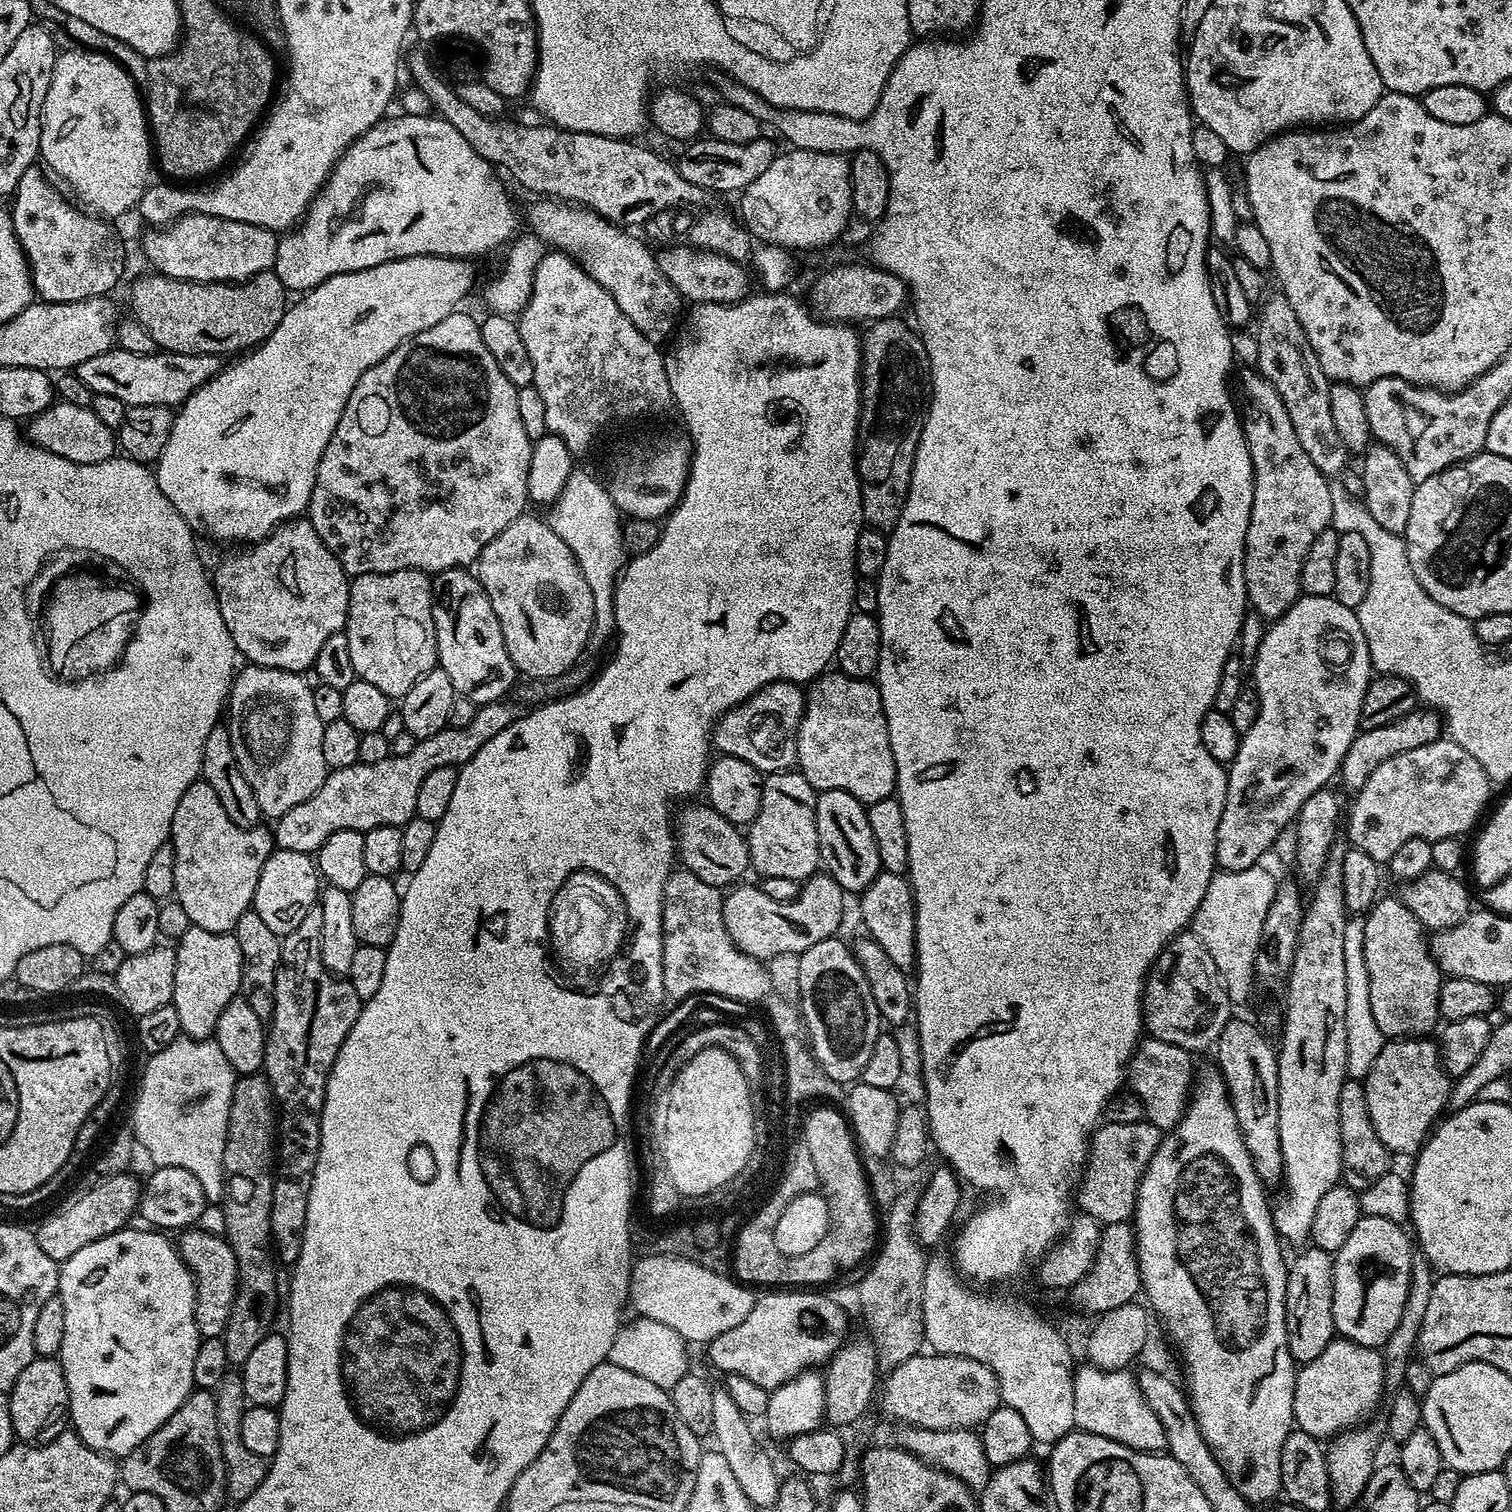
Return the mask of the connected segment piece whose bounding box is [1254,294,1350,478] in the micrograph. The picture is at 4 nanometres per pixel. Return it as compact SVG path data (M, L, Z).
M1282 294L1270 296L1259 305L1254 316L1254 335L1258 342L1255 367L1278 392L1278 398L1282 398L1282 406L1286 406L1286 414L1290 414L1290 423L1294 426L1294 434L1298 434L1298 442L1302 450L1306 450L1310 462L1318 466L1323 476L1339 477L1336 475L1347 466L1350 453L1330 414L1329 378L1320 369L1318 358L1306 338L1306 330L1302 330L1302 322L1298 322L1298 314L1294 314L1294 306L1290 306Z

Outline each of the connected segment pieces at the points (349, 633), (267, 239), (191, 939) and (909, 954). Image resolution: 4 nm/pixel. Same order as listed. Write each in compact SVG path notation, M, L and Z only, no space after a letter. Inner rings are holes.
M413 568L351 577L344 633L346 642L350 642L350 659L354 661L356 679L371 682L390 698L403 698L418 678L437 667L432 581L429 573Z
M190 212L187 216L178 218L173 224L161 227L159 230L152 230L144 240L144 256L153 264L155 271L162 276L178 278L179 280L189 280L190 282L202 282L203 284L239 284L241 280L249 280L251 276L257 276L269 271L276 263L276 246L278 243L277 233L271 232L269 228L262 226L250 226L250 222L230 222L230 218L214 218L206 214Z
M191 926L175 941L176 969L172 1005L178 1010L183 1035L192 1040L207 1040L222 1018L222 1010L237 999L242 978L242 949L232 932L211 932Z
M881 870L874 882L859 893L860 916L864 919L863 931L871 936L886 955L894 962L894 966L905 970L916 966L916 905L912 899L912 885L907 875L899 876L893 872Z

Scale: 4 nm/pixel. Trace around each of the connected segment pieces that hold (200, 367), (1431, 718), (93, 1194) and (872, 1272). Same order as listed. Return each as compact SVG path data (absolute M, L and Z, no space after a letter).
M119 346L98 354L98 358L86 358L86 362L74 369L93 394L111 394L133 408L155 404L179 406L221 370L222 360L218 356L191 356L163 350L157 350L151 356L139 356Z
M1417 706L1386 726L1357 731L1354 742L1350 742L1350 750L1346 750L1346 758L1340 763L1339 783L1344 783L1349 788L1349 793L1355 794L1362 786L1366 786L1366 778L1370 778L1370 774L1374 774L1374 770L1378 770L1378 766L1386 762L1386 758L1394 758L1394 754L1402 754L1418 746L1426 746L1441 739L1441 736L1442 717L1439 712L1427 706Z
M112 1174L109 1180L101 1182L97 1188L81 1194L77 1200L68 1200L57 1212L52 1212L40 1225L35 1225L38 1246L50 1258L57 1262L68 1260L82 1246L90 1246L90 1242L98 1242L98 1238L106 1238L119 1232L129 1223L131 1216L137 1215L140 1206L141 1181L127 1174Z
M912 1188L894 1200L886 1212L886 1236L883 1235L880 1249L871 1261L873 1264L858 1286L858 1304L876 1348L877 1367L884 1372L917 1355L925 1341L921 1300L927 1257L915 1236L918 1200L919 1193Z

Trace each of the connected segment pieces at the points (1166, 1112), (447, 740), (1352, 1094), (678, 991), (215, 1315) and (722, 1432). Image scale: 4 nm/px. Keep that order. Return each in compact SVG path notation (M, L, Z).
M1151 1038L1141 1039L1136 1052L1128 1062L1126 1084L1136 1096L1140 1096L1140 1104L1144 1107L1143 1114L1146 1120L1161 1130L1171 1130L1180 1121L1188 1110L1188 1101L1192 1085L1194 1083L1194 1071L1192 1072L1193 1053L1182 1050L1182 1046L1170 1046L1170 1042L1162 1042Z
M503 699L495 700L493 704L479 705L474 718L465 728L446 727L438 730L438 734L430 734L430 738L417 740L414 750L410 750L410 754L390 755L382 762L373 764L359 763L345 768L331 769L328 777L322 782L322 786L318 786L318 790L314 794L310 794L310 798L306 798L306 802L294 806L294 810L286 810L286 814L282 814L275 821L275 847L279 850L315 854L319 852L322 842L326 842L326 838L330 838L330 834L338 834L338 830L358 830L365 833L378 826L402 826L416 815L418 789L422 787L422 781L425 780L426 774L430 774L430 770L434 770L438 766L456 768L465 764L467 760L474 758L474 754L478 754L478 750L482 750L482 746L486 746L486 742L490 742L495 736L502 734L502 730L506 730L506 726L510 726L516 721L518 709L508 703L507 699Z
M1351 1078L1345 1079L1342 1090L1338 1090L1338 1134L1342 1154L1340 1155L1340 1171L1342 1183L1362 1193L1370 1182L1378 1182L1382 1174L1393 1171L1394 1157L1386 1146L1382 1146L1382 1138L1378 1138L1378 1130L1374 1130L1374 1122L1370 1122L1370 1106L1366 1106L1366 1090L1363 1083Z
M685 870L673 871L664 887L664 913L662 914L662 978L664 994L672 1000L684 1000L690 996L710 997L712 995L742 1000L749 1006L773 991L772 979L767 967L761 961L748 956L732 941L722 918L722 892L719 887L707 885L701 878Z
M193 1226L179 1233L178 1247L180 1257L196 1278L196 1309L194 1318L201 1337L223 1337L224 1327L230 1314L230 1306L236 1297L236 1279L238 1266L234 1250L223 1235L203 1232L203 1227Z
M722 1386L713 1387L714 1394L714 1422L712 1423L711 1439L716 1439L715 1451L726 1458L730 1465L730 1471L734 1473L738 1486L742 1488L742 1494L756 1505L757 1509L771 1509L772 1503L778 1498L781 1477L776 1476L776 1468L772 1465L772 1460L768 1457L768 1452L756 1441L756 1436L752 1433L749 1417L738 1410L738 1406L730 1398L730 1394Z

